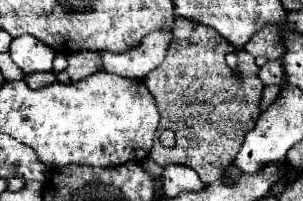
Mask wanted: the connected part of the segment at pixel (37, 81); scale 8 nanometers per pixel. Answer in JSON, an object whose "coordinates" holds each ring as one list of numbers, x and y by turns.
{"coordinates":[[30,73,30,75,24,77,24,81,32,89,38,89,38,87,44,87,44,85,52,85,56,81,56,75,54,73]]}

